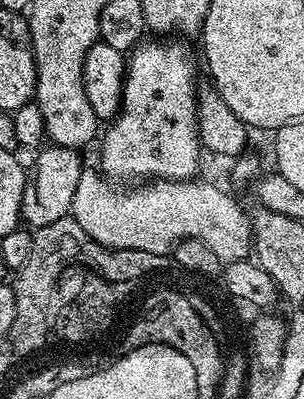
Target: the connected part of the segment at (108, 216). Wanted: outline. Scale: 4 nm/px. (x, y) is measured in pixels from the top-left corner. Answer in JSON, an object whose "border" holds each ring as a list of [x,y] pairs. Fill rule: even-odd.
{"border":[[[84,171],[81,175],[81,183],[77,183],[77,195],[73,195],[70,216],[74,217],[77,223],[81,223],[81,231],[89,235],[97,243],[107,246],[108,249],[136,249],[137,251],[153,251],[154,253],[170,254],[179,242],[187,237],[199,237],[211,248],[219,257],[220,262],[229,261],[246,261],[253,253],[253,234],[251,231],[251,219],[248,210],[243,210],[233,198],[227,193],[222,193],[215,185],[210,185],[207,181],[192,179],[189,181],[161,181],[156,180],[154,183],[143,183],[138,187],[116,187],[102,172]]]}

